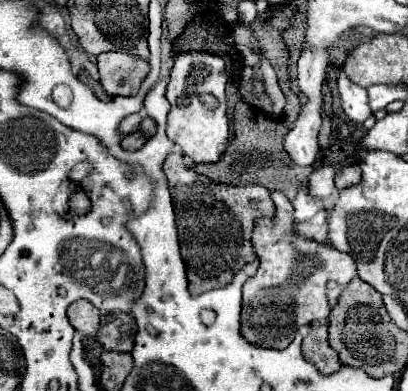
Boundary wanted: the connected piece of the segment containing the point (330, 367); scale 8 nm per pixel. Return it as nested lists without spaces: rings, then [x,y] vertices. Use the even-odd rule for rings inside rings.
[[[327,325],[309,329],[309,335],[303,339],[303,357],[313,363],[323,375],[331,375],[341,367],[339,355],[329,345]]]

